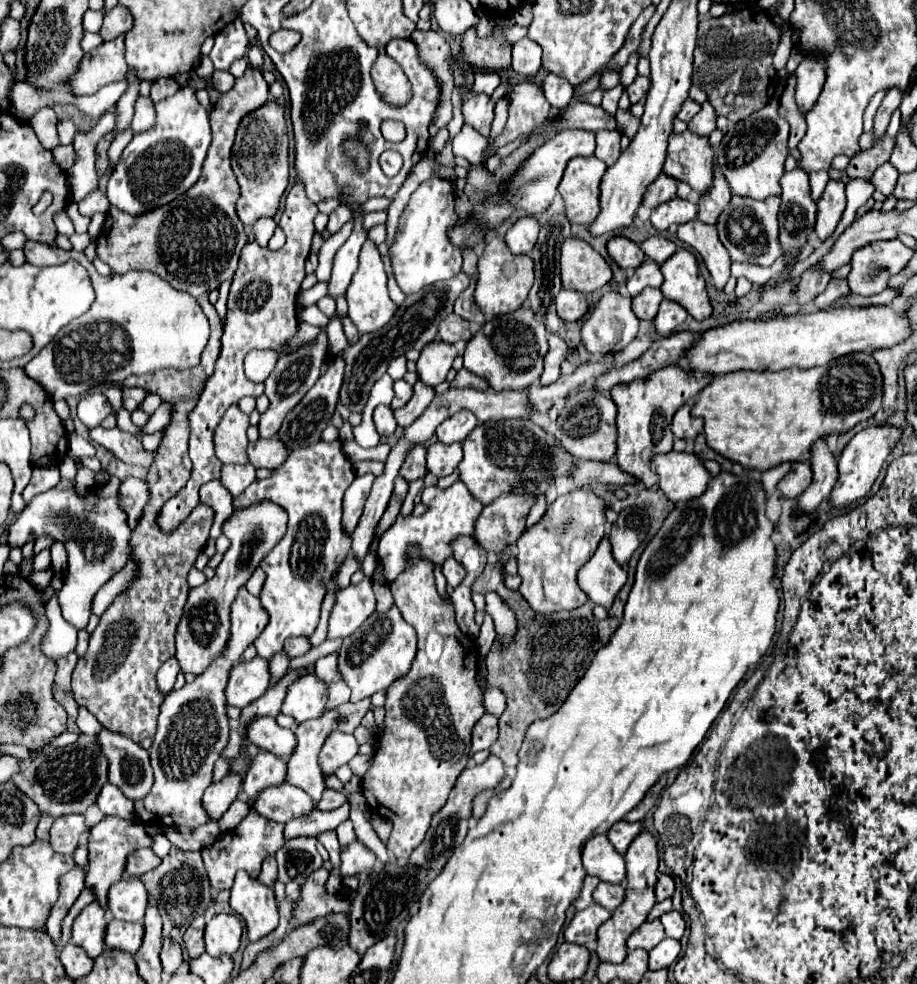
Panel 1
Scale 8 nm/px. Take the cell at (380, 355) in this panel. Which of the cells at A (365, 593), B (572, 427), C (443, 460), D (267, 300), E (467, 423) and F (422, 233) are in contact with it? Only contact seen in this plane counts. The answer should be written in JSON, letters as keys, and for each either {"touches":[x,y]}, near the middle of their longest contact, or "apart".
{"A":"apart","B":"apart","C":"apart","D":"apart","E":"apart","F":{"touches":[434,283]}}

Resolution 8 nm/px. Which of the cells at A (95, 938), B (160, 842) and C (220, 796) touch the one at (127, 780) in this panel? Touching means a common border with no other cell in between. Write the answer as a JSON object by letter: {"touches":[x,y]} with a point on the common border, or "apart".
{"A":"apart","B":"apart","C":"apart"}

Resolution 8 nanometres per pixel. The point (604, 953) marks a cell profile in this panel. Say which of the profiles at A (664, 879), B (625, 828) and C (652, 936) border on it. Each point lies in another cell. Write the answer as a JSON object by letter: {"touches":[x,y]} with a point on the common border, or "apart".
{"A":{"touches":[654,887]},"B":{"touches":[631,841]},"C":{"touches":[631,934]}}

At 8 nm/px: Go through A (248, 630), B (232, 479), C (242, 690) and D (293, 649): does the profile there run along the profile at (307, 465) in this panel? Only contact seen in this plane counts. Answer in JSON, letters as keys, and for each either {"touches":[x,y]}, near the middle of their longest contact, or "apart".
{"A":{"touches":[267,621]},"B":{"touches":[245,489]},"C":{"touches":[262,656]},"D":{"touches":[294,636]}}

